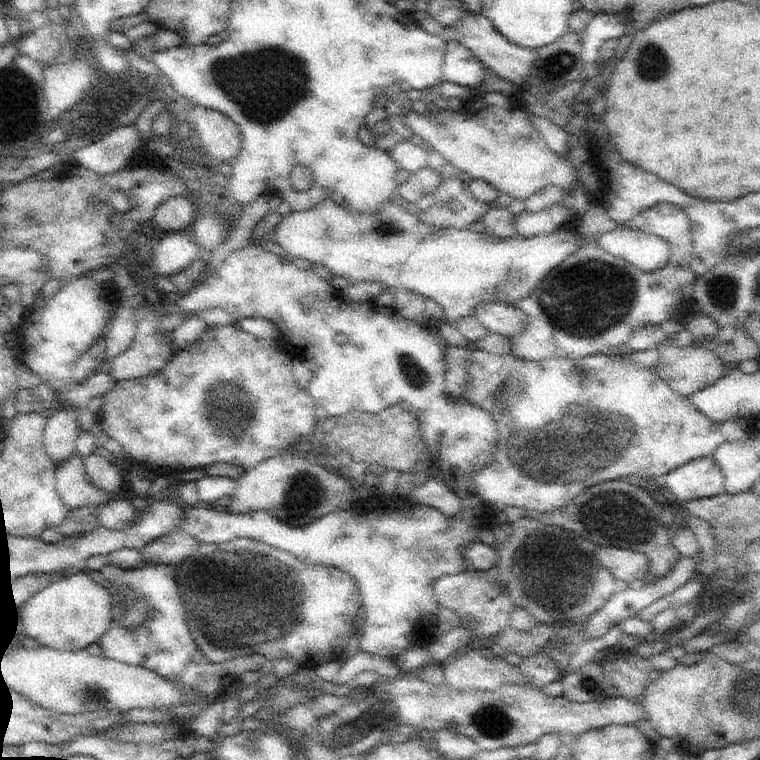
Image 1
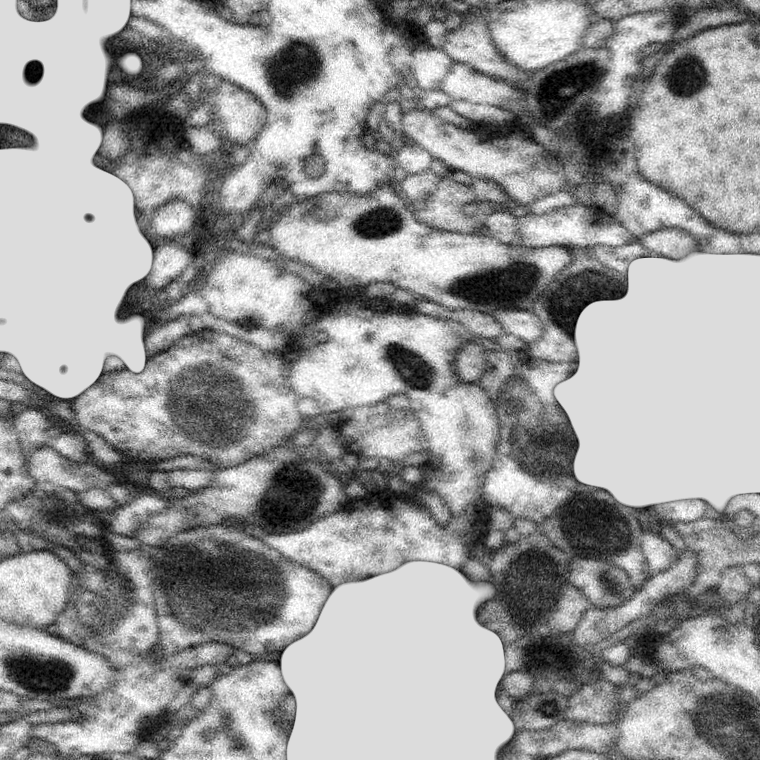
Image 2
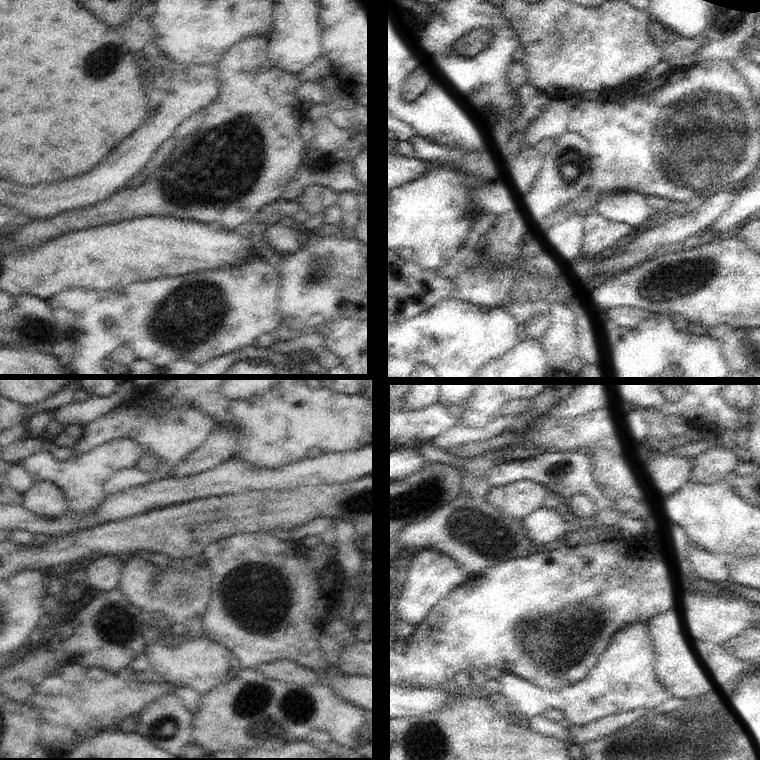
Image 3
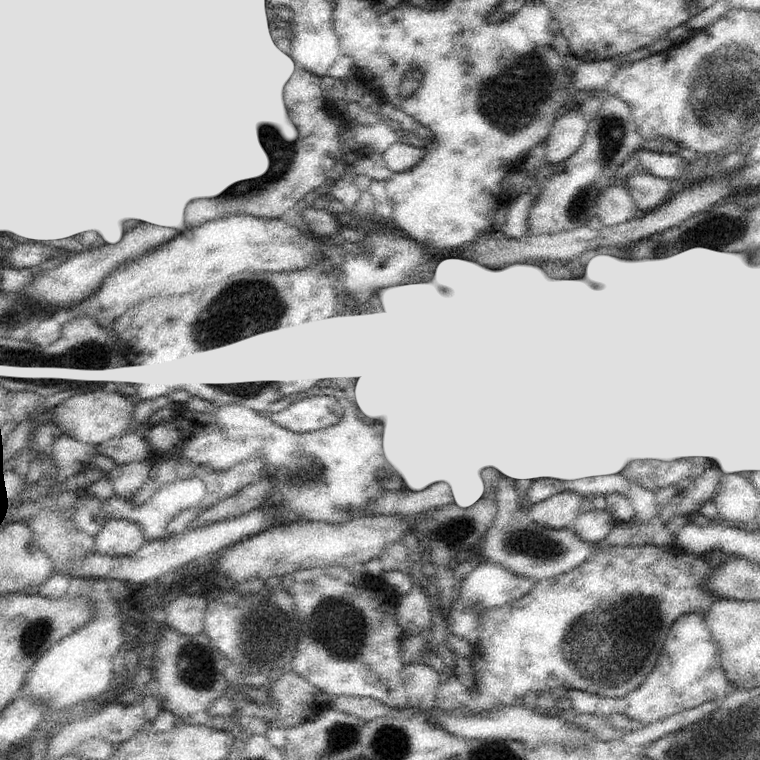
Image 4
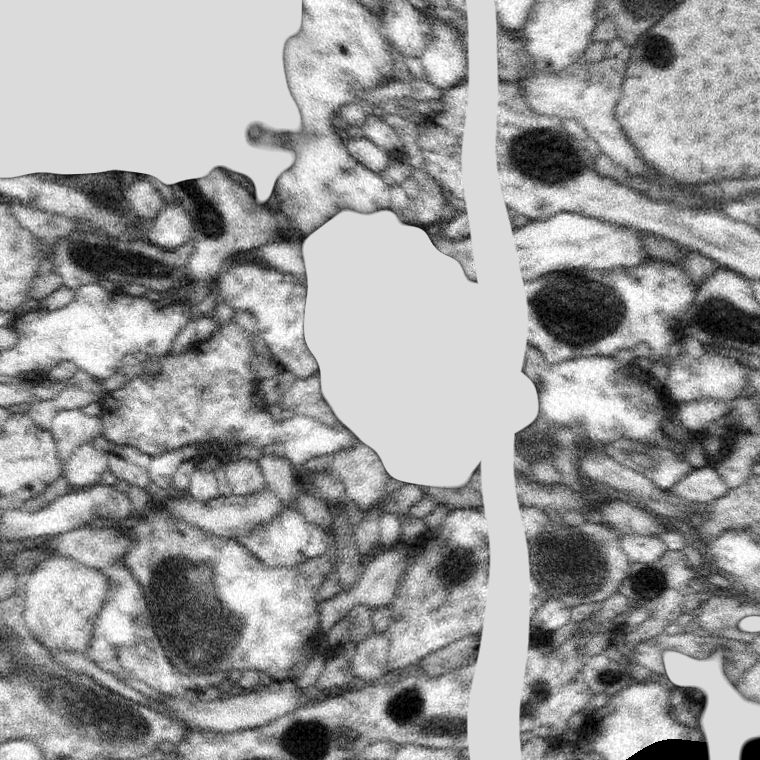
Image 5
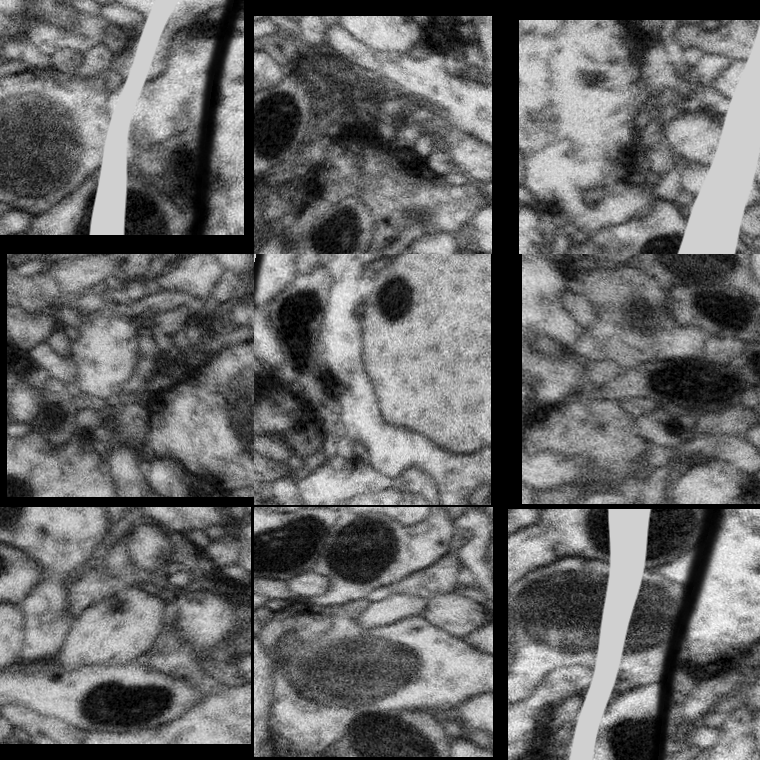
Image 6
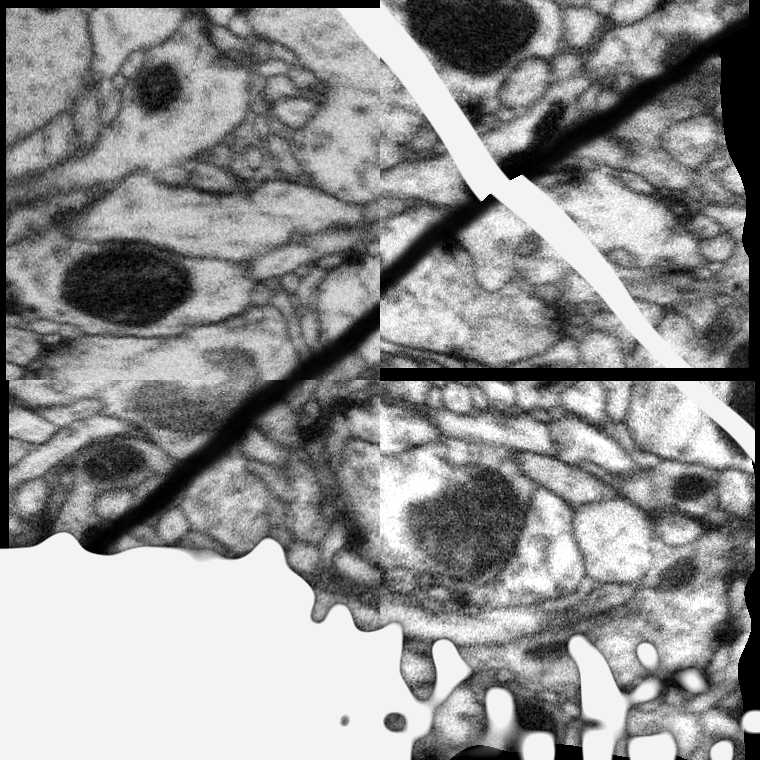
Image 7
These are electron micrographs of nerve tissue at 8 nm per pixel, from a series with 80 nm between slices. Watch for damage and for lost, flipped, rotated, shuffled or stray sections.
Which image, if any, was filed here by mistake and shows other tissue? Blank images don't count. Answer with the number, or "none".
none

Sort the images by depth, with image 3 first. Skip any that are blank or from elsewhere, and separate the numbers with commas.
3, 4, 5, 7, 1, 2, 6

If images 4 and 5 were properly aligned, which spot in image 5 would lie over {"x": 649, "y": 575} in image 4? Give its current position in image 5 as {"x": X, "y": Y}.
{"x": 158, "y": 541}

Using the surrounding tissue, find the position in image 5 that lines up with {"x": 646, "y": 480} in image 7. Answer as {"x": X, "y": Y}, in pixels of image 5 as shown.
{"x": 37, "y": 529}

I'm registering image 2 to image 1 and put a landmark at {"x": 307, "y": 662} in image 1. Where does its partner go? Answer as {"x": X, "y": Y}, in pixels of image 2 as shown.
{"x": 270, "y": 655}

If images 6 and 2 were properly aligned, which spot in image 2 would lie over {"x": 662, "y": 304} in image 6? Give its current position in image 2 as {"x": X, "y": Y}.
{"x": 554, "y": 571}

